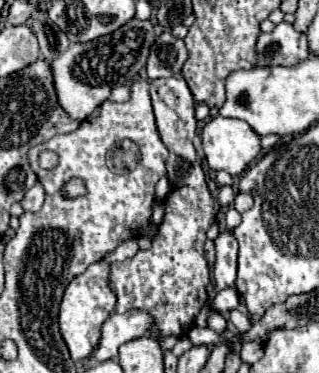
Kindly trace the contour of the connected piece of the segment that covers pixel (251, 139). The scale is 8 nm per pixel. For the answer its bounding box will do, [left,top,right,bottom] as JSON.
[202,115,260,175]

